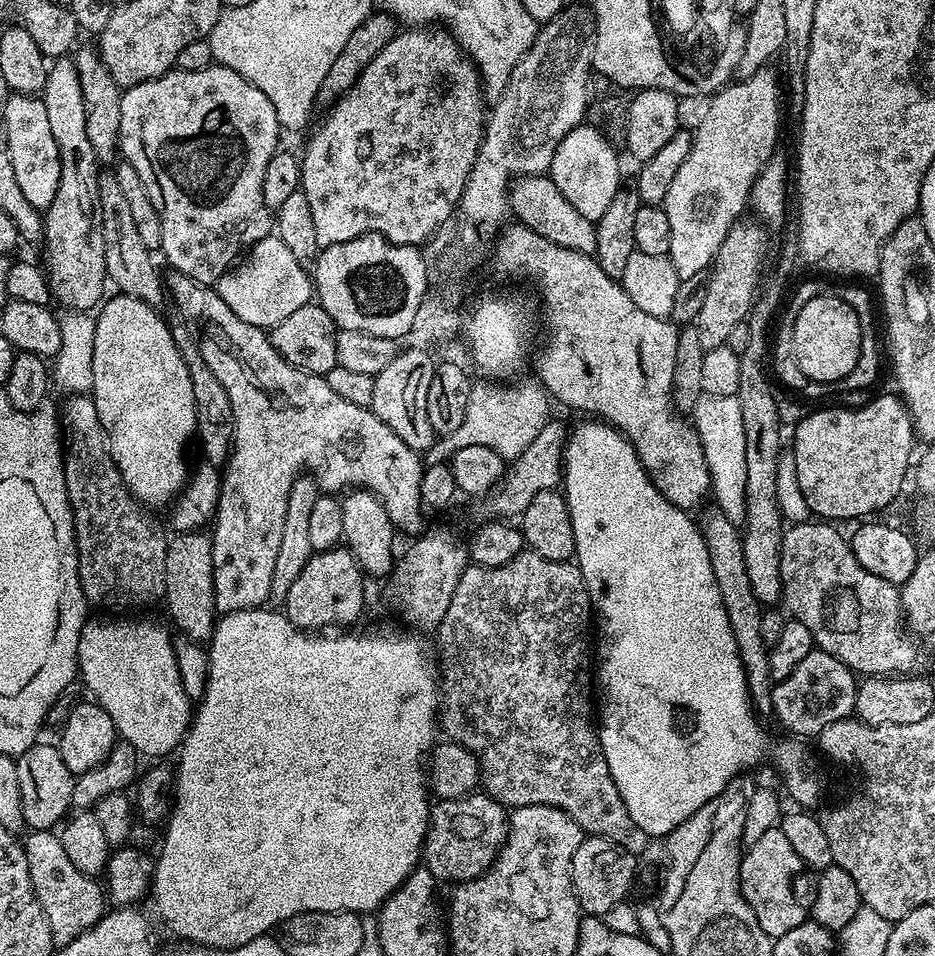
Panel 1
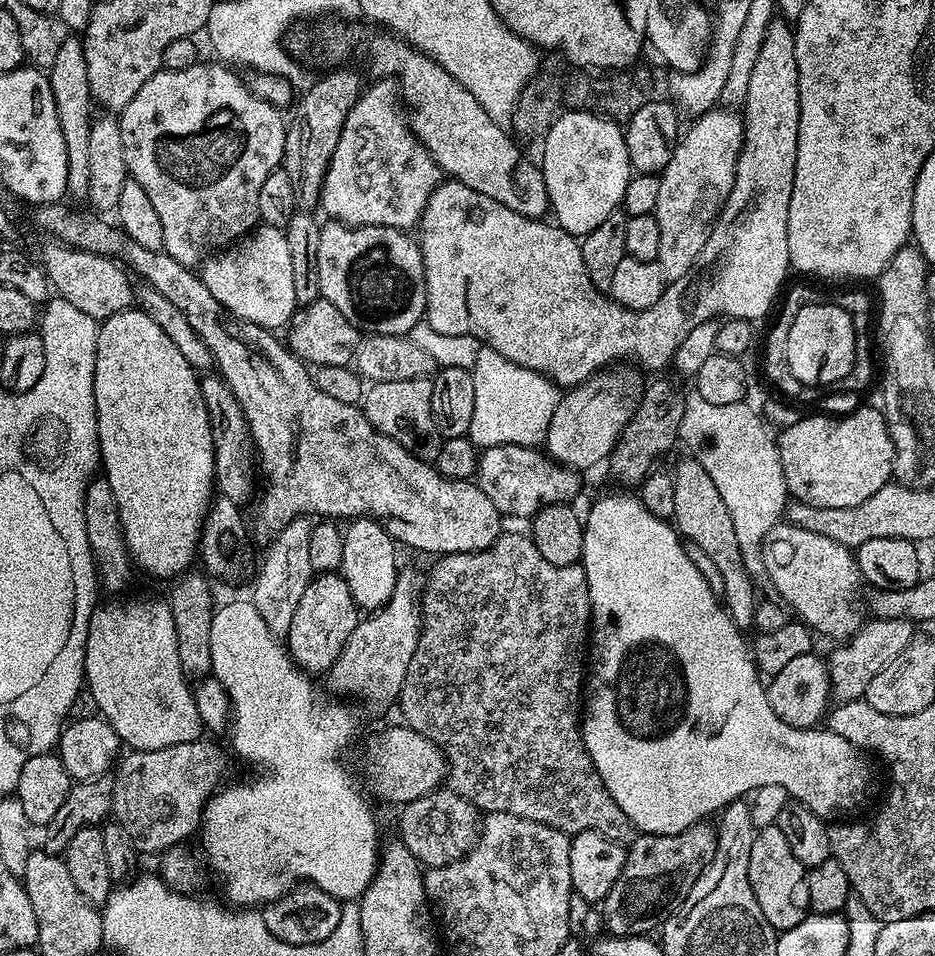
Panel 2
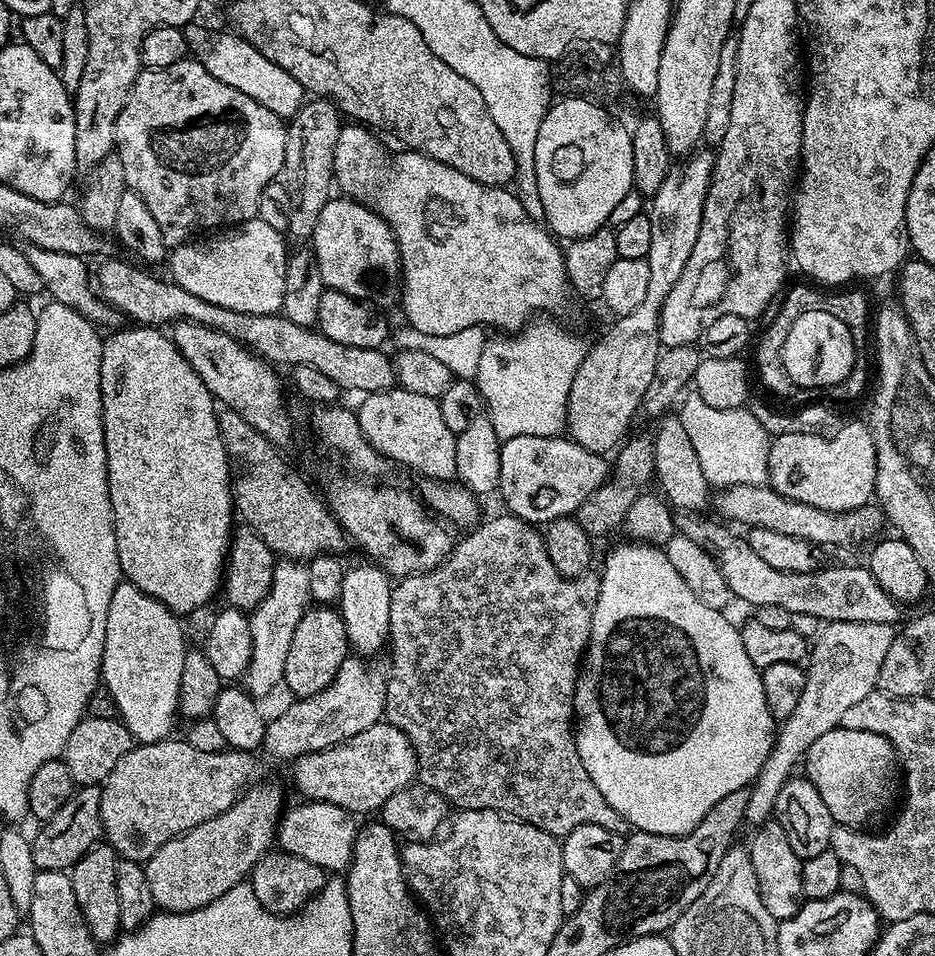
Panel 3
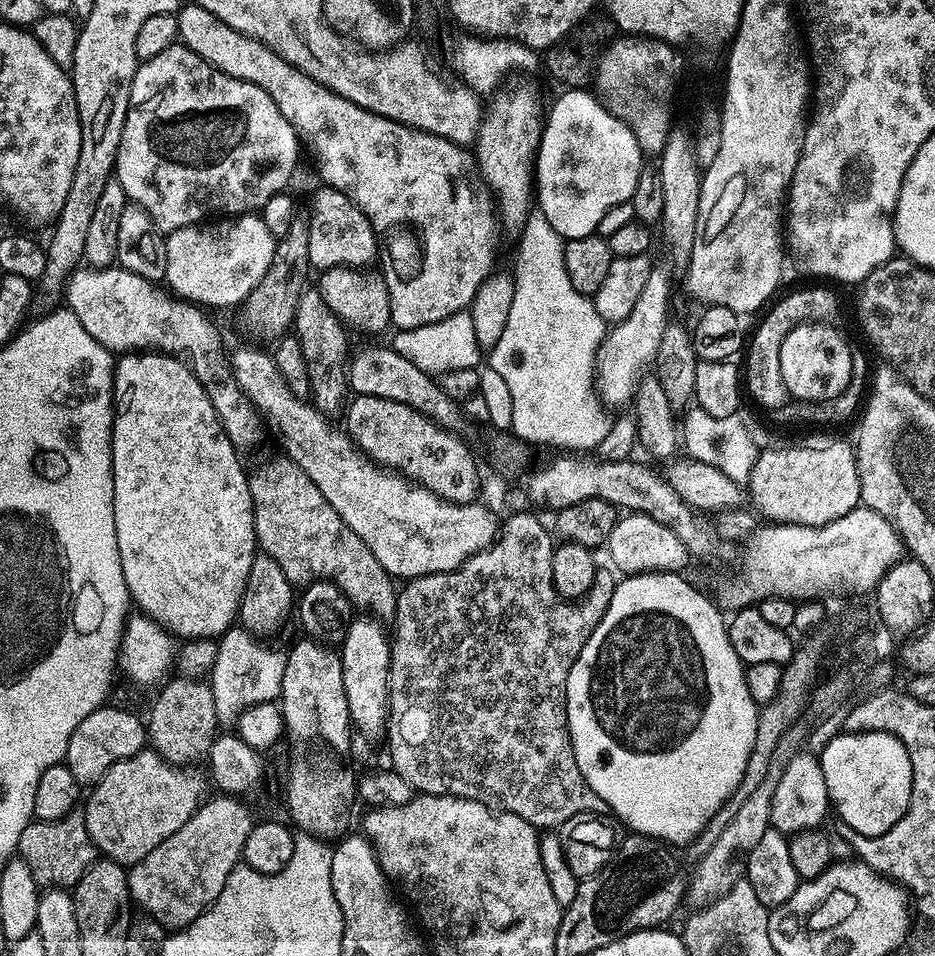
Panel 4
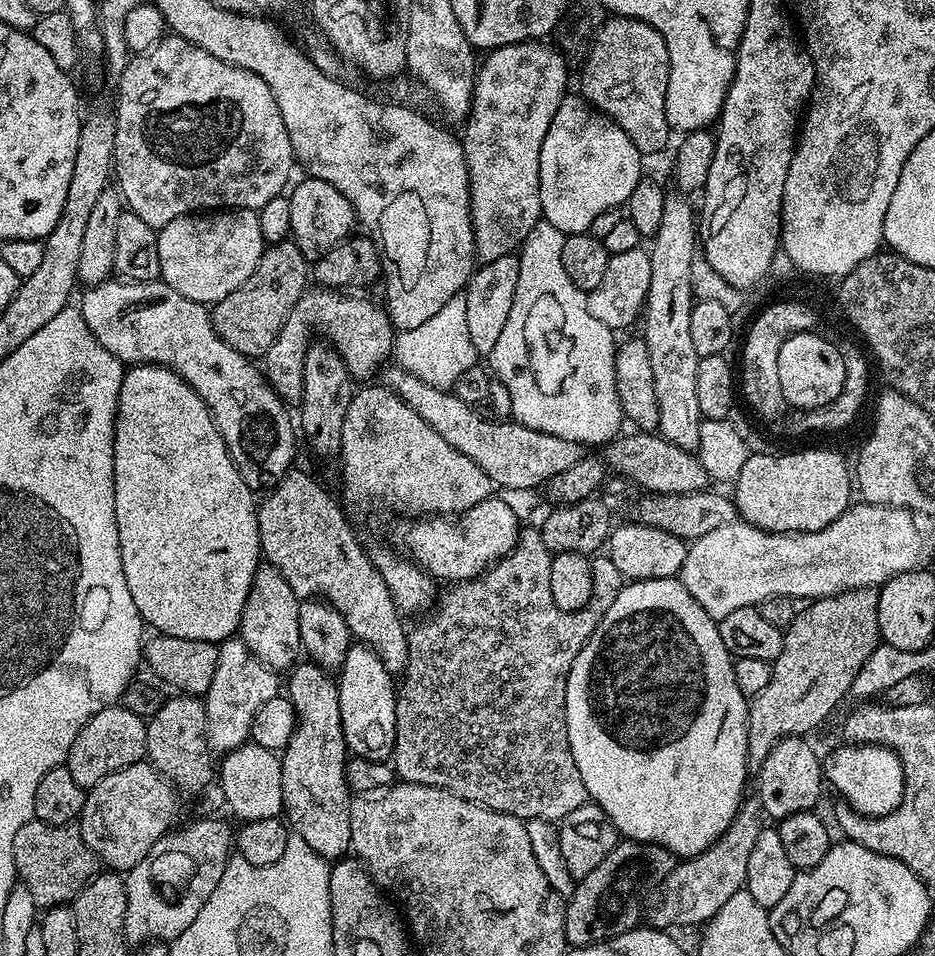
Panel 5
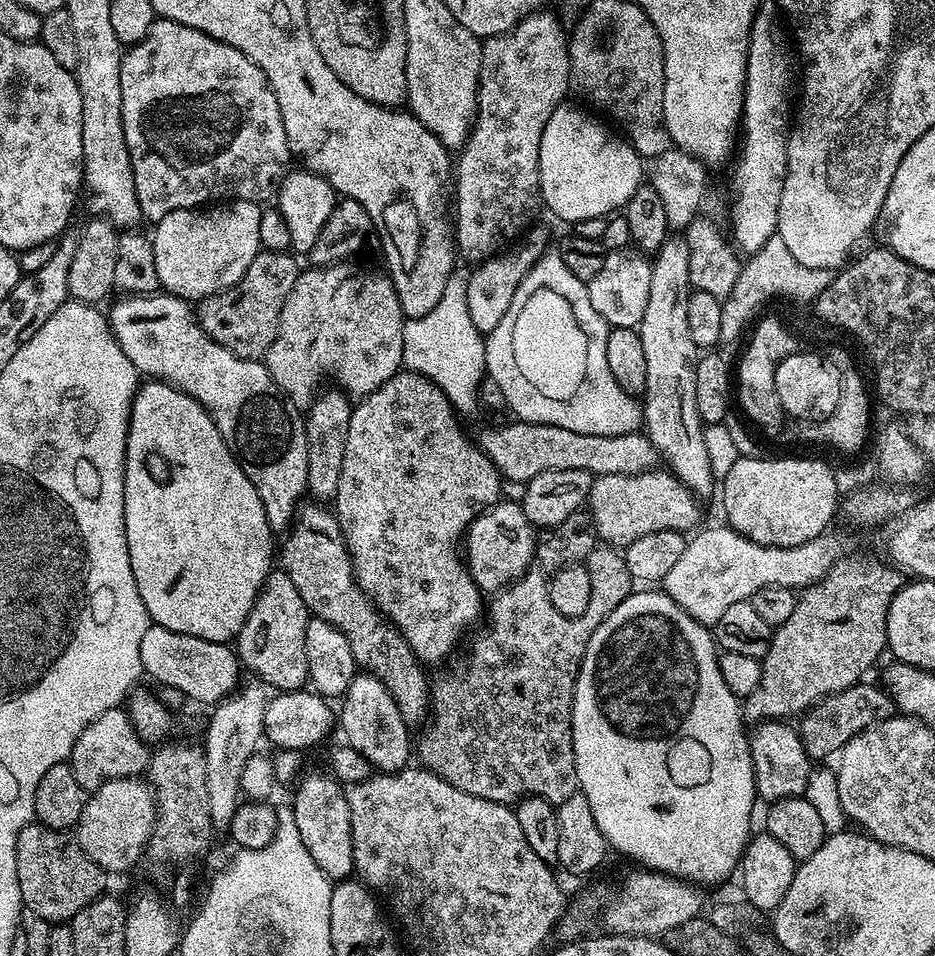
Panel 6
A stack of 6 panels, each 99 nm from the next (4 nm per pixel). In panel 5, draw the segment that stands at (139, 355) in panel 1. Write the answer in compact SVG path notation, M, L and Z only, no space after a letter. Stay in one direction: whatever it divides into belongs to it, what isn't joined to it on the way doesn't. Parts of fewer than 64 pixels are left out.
M137 364L124 373L120 401L116 407L116 437L114 438L114 514L122 554L122 574L126 574L126 586L130 586L130 598L138 606L138 614L149 629L161 636L190 638L219 645L237 635L242 610L254 582L254 574L262 563L260 551L260 527L258 526L258 500L253 489L242 478L238 466L228 453L226 442L212 417L212 410L198 398L198 394L177 372L161 368L158 364Z

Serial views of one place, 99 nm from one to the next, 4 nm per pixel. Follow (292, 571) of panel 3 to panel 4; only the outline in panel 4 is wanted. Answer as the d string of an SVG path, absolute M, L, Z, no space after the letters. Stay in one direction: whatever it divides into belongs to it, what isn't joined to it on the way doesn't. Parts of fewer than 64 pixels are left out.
M233 626L219 637L216 661L210 673L217 717L237 718L255 704L279 701L282 670L286 670L285 653L264 643L268 642L242 626Z

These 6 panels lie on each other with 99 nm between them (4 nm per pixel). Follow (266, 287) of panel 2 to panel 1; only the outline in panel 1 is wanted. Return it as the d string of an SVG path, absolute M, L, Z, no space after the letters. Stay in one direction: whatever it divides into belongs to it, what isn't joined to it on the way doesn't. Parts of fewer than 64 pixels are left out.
M275 234L262 238L253 248L249 248L239 263L216 279L214 287L222 302L226 302L226 306L230 306L230 310L234 310L242 322L250 322L265 330L271 330L278 322L282 322L282 318L287 318L294 314L294 310L309 304L314 296L314 280L309 269L300 264L294 254L290 254L286 242L282 242Z

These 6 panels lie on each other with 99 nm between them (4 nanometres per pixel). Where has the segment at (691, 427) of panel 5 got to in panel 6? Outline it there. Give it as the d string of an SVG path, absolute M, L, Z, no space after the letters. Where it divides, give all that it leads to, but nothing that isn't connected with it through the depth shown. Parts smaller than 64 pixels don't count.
M680 234L669 235L668 239L665 240L664 244L659 250L654 253L654 259L652 260L652 273L650 274L650 298L646 301L646 314L642 314L642 322L639 326L640 337L642 338L642 350L646 353L646 386L642 393L642 428L646 433L650 443L655 446L657 453L662 457L667 467L670 469L672 475L678 477L686 487L692 492L696 493L697 497L705 498L712 492L712 487L717 487L717 477L712 475L710 470L710 458L706 455L706 438L704 437L705 423L701 420L698 414L698 401L694 399L694 374L696 373L696 362L698 359L698 349L694 344L692 338L690 338L689 329L689 303L692 293L694 291L693 286L690 282L689 267L687 265L690 259L690 247L688 247L685 237Z

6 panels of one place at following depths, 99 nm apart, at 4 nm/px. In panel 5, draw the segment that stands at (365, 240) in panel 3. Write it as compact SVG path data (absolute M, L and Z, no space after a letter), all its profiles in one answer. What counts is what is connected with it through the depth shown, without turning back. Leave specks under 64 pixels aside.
M306 178L291 189L288 201L292 223L291 239L300 247L309 262L320 260L331 248L336 248L343 240L349 239L354 232L352 227L358 224L352 203L341 192L334 190L330 182Z

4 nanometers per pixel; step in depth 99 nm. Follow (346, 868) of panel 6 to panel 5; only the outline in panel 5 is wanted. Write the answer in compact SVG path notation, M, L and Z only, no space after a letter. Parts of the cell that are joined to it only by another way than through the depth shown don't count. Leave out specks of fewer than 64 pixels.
M311 662L297 663L287 676L286 697L298 713L298 723L282 749L283 815L291 831L301 836L310 850L329 862L343 860L352 846L353 793L344 769L350 753L338 710L340 690L329 673Z

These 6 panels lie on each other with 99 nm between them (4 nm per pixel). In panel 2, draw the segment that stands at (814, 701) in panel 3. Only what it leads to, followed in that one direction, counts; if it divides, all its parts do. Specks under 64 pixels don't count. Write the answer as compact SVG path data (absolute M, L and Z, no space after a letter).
M869 619L860 625L860 629L853 636L849 636L843 642L837 643L836 649L826 656L828 666L828 677L832 683L832 696L837 701L858 700L863 697L867 686L874 676L878 674L887 663L890 663L910 642L914 635L914 624L911 620L889 620Z

